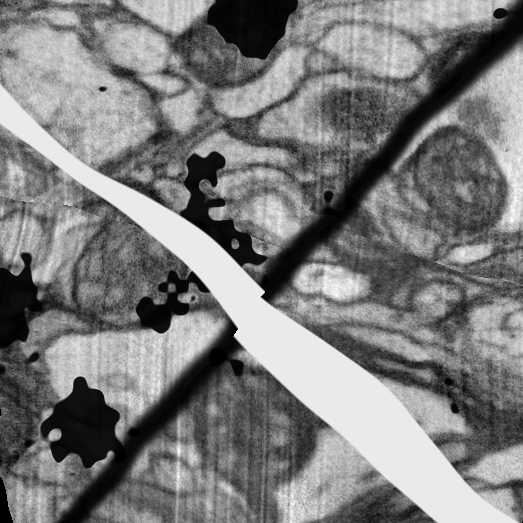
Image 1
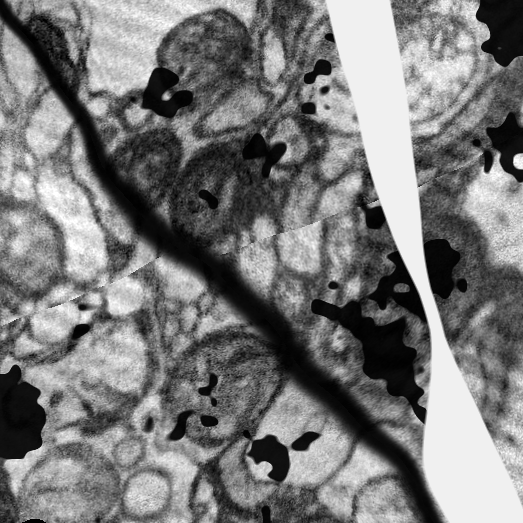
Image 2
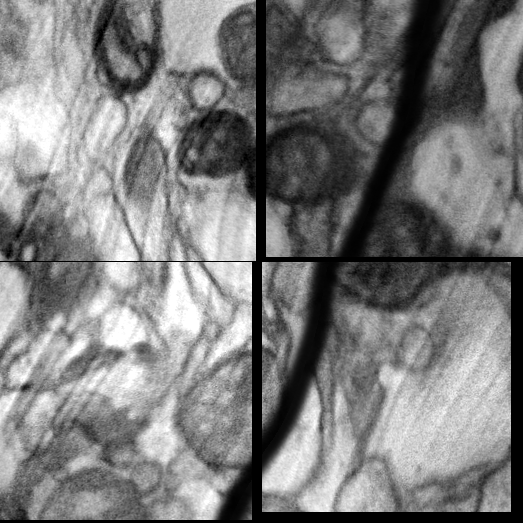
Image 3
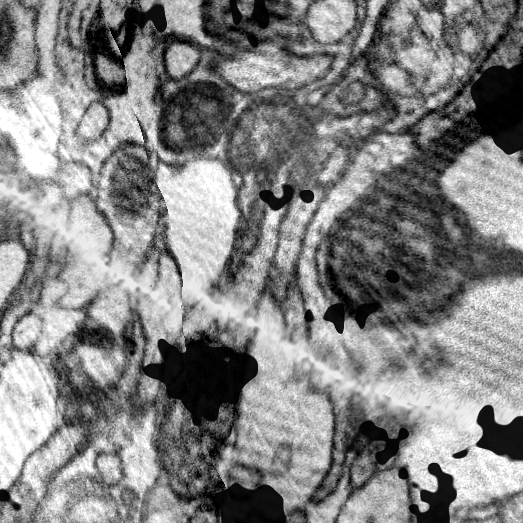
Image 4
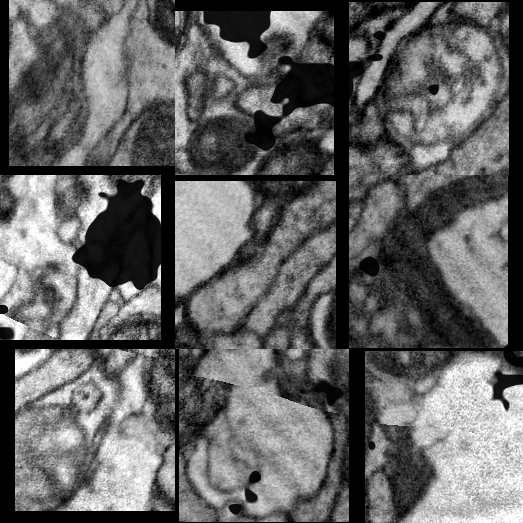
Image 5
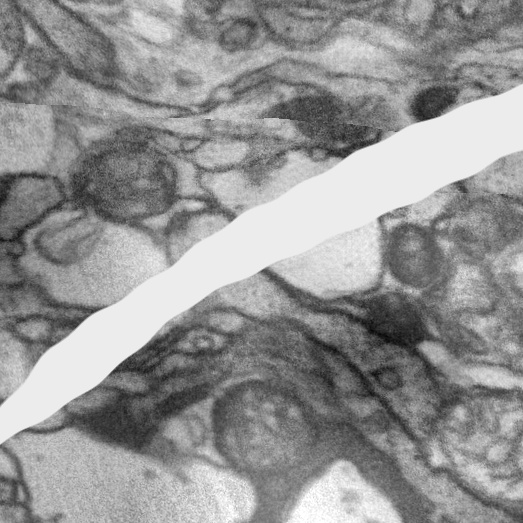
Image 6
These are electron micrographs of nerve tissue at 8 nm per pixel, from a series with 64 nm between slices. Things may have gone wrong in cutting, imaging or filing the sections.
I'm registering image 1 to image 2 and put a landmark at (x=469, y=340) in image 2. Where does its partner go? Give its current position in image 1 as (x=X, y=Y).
(x=208, y=483)

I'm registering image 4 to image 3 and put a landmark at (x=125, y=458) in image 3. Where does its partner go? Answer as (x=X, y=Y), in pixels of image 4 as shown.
(x=113, y=474)

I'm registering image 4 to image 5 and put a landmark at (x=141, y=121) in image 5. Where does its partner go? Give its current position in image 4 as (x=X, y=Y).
(x=109, y=176)

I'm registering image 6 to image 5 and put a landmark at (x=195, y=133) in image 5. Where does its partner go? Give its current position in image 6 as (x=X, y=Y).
(x=422, y=228)

